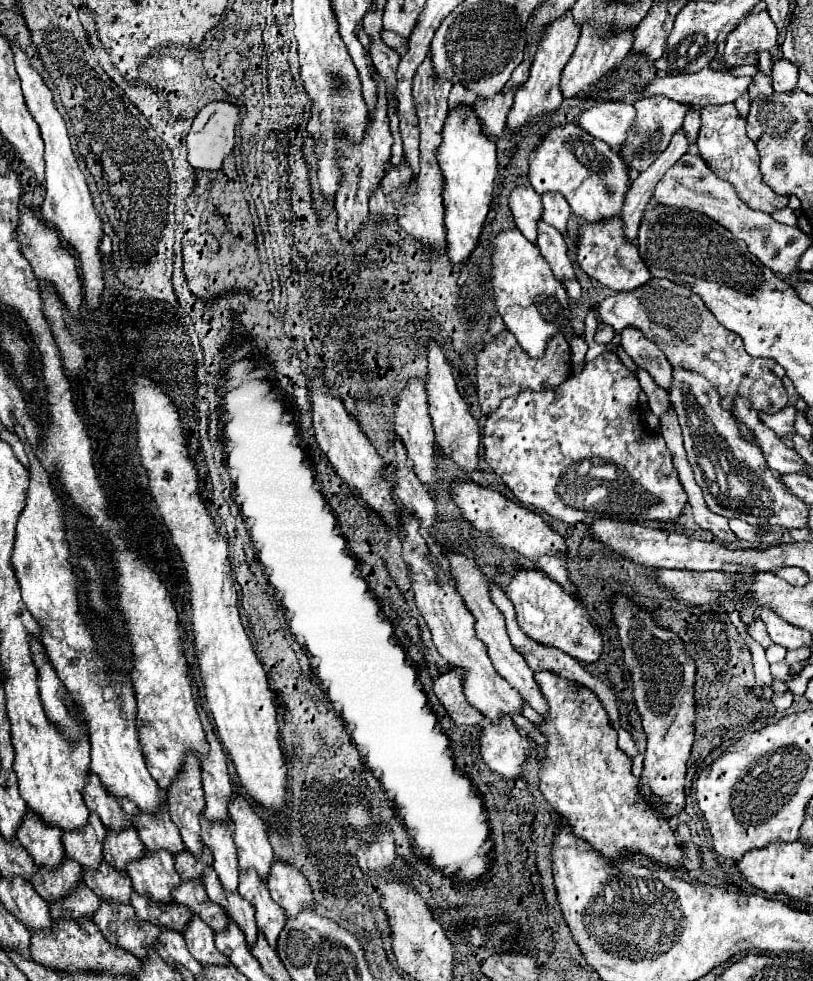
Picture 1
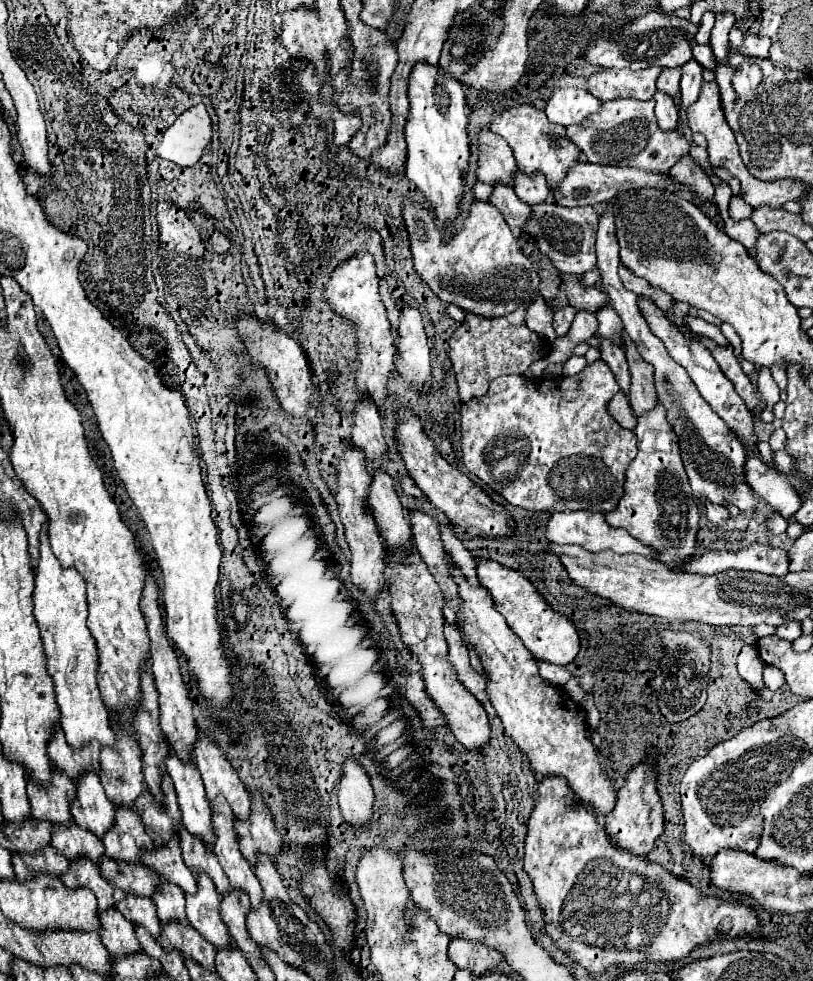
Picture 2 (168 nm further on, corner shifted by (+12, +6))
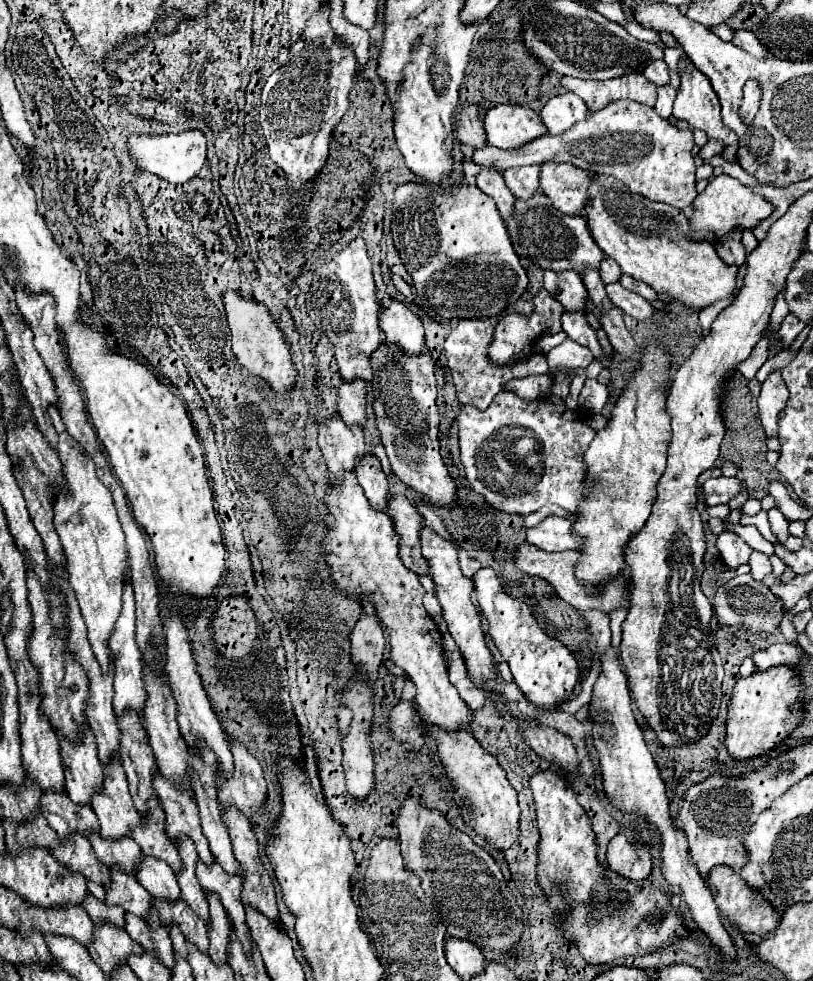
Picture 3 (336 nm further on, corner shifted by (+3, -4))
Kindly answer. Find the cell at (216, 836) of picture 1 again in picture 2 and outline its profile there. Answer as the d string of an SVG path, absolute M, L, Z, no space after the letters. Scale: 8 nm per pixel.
M171 750L165 764L177 792L177 802L183 814L183 826L199 836L207 846L213 846L213 832L211 832L211 810L205 798L205 788L201 776L193 762L181 762L179 756Z

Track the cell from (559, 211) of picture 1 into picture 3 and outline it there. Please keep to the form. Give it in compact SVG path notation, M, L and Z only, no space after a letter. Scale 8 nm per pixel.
M522 166L522 168L508 168L502 172L506 186L512 190L516 198L528 200L536 192L540 192L540 166Z

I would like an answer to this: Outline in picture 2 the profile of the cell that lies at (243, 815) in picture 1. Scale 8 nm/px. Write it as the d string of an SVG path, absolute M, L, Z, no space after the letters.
M201 730L197 732L199 732L199 740L195 742L193 758L197 770L201 772L207 800L213 800L217 794L223 794L235 816L245 820L249 816L249 806L251 806L249 792L245 790L243 782L239 780L237 772L233 770L233 766L217 746L217 742L205 732Z

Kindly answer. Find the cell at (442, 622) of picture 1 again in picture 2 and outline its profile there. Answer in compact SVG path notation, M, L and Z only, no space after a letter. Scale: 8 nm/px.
M379 468L375 470L373 480L369 484L367 502L373 508L373 516L377 520L377 526L381 530L381 536L387 542L389 550L393 552L401 546L409 548L411 526L405 518L405 508L397 498L395 480Z

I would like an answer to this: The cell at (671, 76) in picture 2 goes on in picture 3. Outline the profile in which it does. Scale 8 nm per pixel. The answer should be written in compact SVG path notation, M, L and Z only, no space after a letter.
M650 62L644 70L644 76L654 82L656 86L668 86L670 84L670 74L668 74L668 66L664 62Z

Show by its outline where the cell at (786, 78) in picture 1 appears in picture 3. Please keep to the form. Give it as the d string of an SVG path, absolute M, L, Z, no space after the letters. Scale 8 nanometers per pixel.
M736 30L736 34L734 34L734 40L732 40L736 46L740 46L744 52L748 52L748 54L752 54L754 58L764 58L764 56L768 56L768 48L752 34L752 32L748 32L748 30Z

